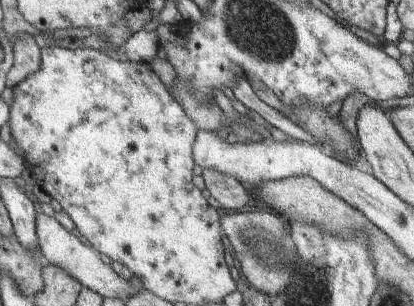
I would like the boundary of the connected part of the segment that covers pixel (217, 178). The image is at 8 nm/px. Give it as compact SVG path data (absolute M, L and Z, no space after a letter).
M203 169L206 190L227 210L241 210L249 204L249 192L235 177L218 170Z

